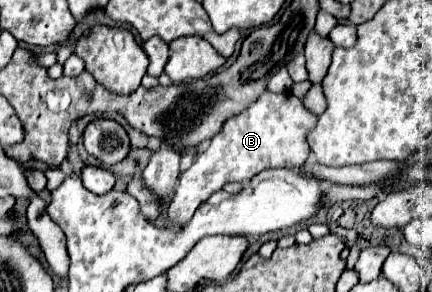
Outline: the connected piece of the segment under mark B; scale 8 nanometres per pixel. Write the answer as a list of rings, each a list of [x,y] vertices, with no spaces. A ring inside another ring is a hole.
[[[263,92],[261,98],[255,100],[245,112],[229,118],[223,130],[211,140],[209,148],[199,152],[191,168],[179,174],[177,196],[169,206],[171,224],[189,224],[197,206],[213,192],[221,190],[227,182],[249,182],[257,172],[261,172],[261,168],[303,166],[311,152],[307,134],[313,130],[313,124],[317,124],[317,118],[319,116],[291,92]]]

